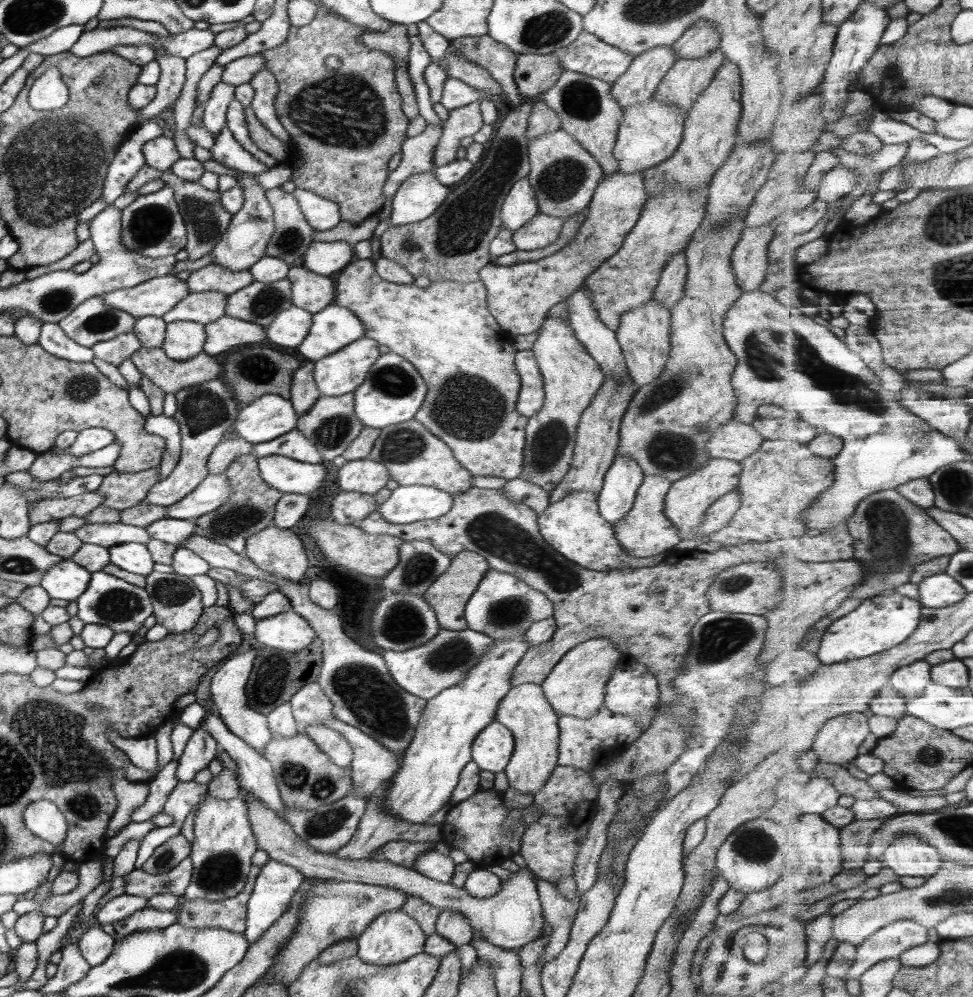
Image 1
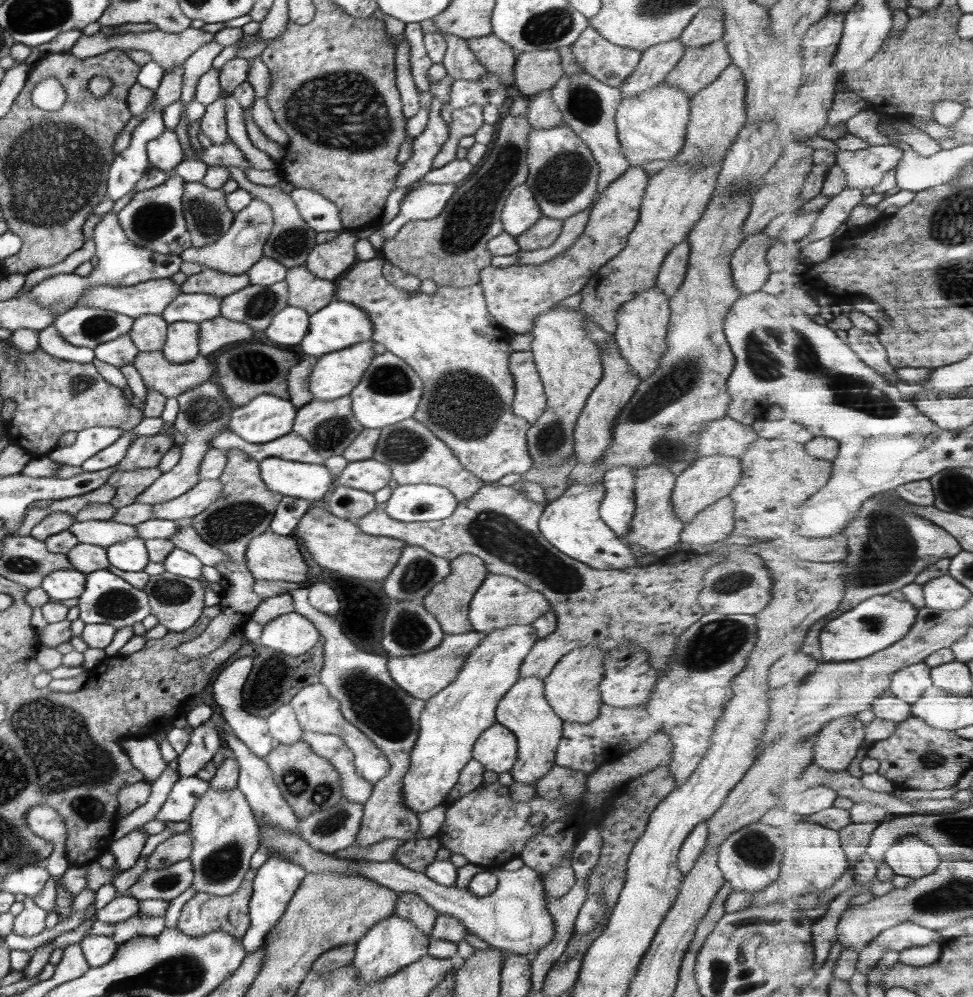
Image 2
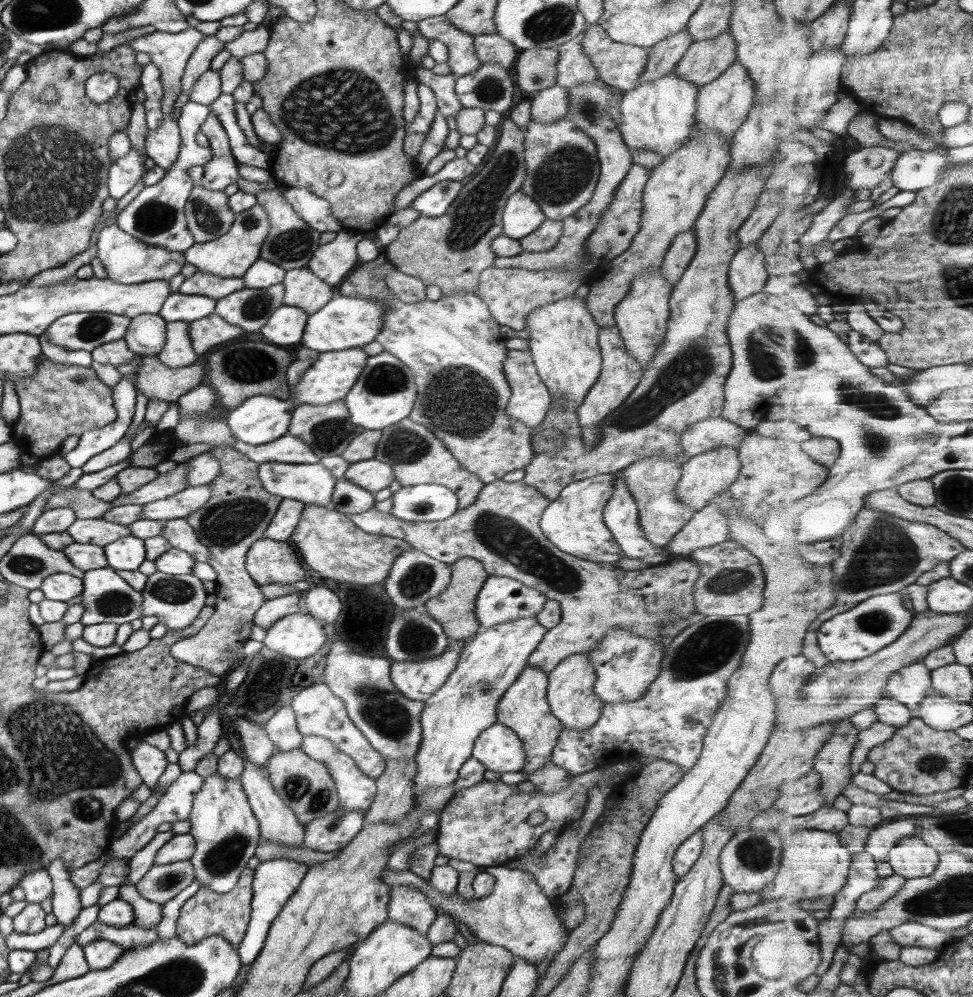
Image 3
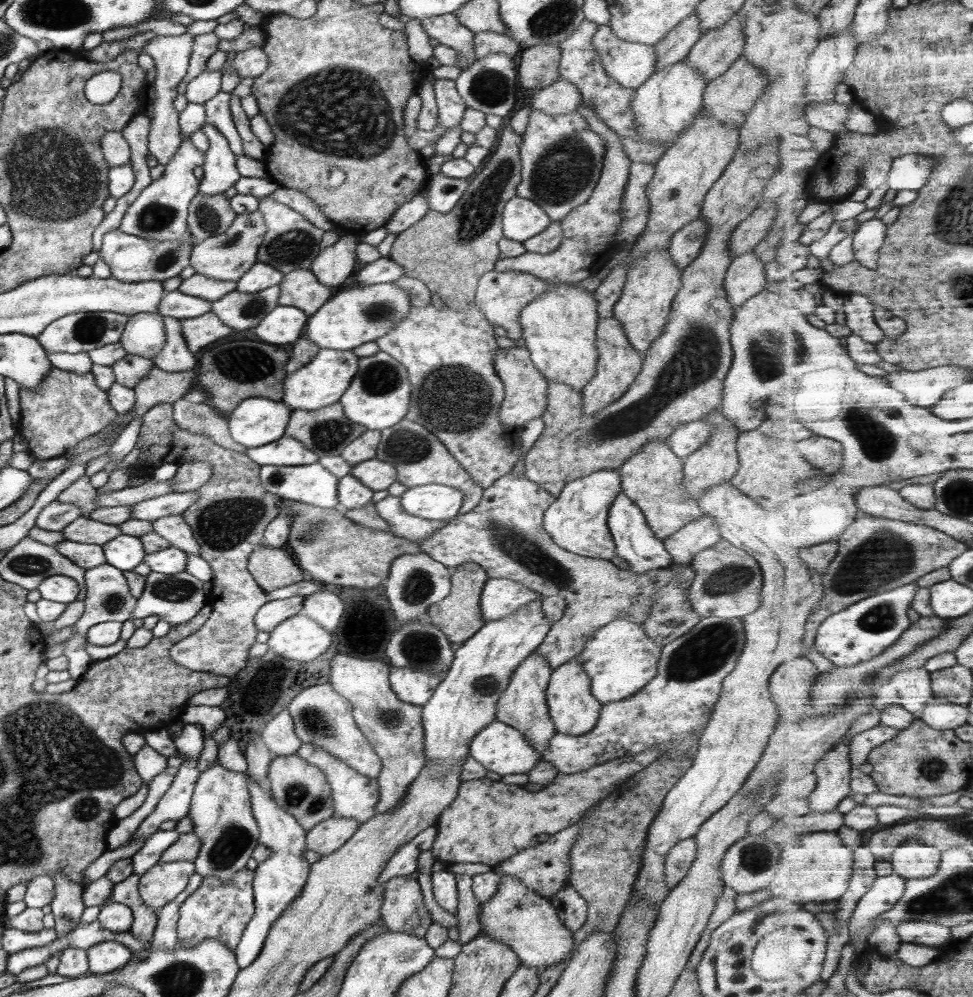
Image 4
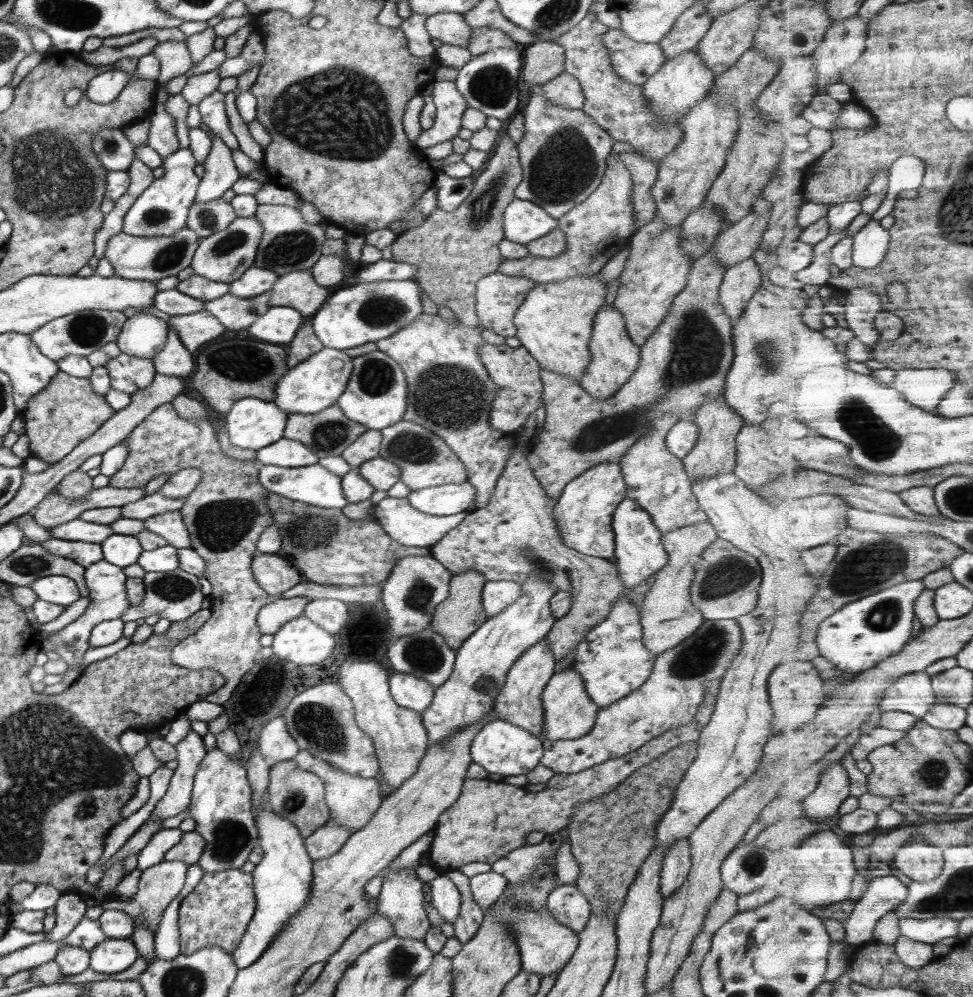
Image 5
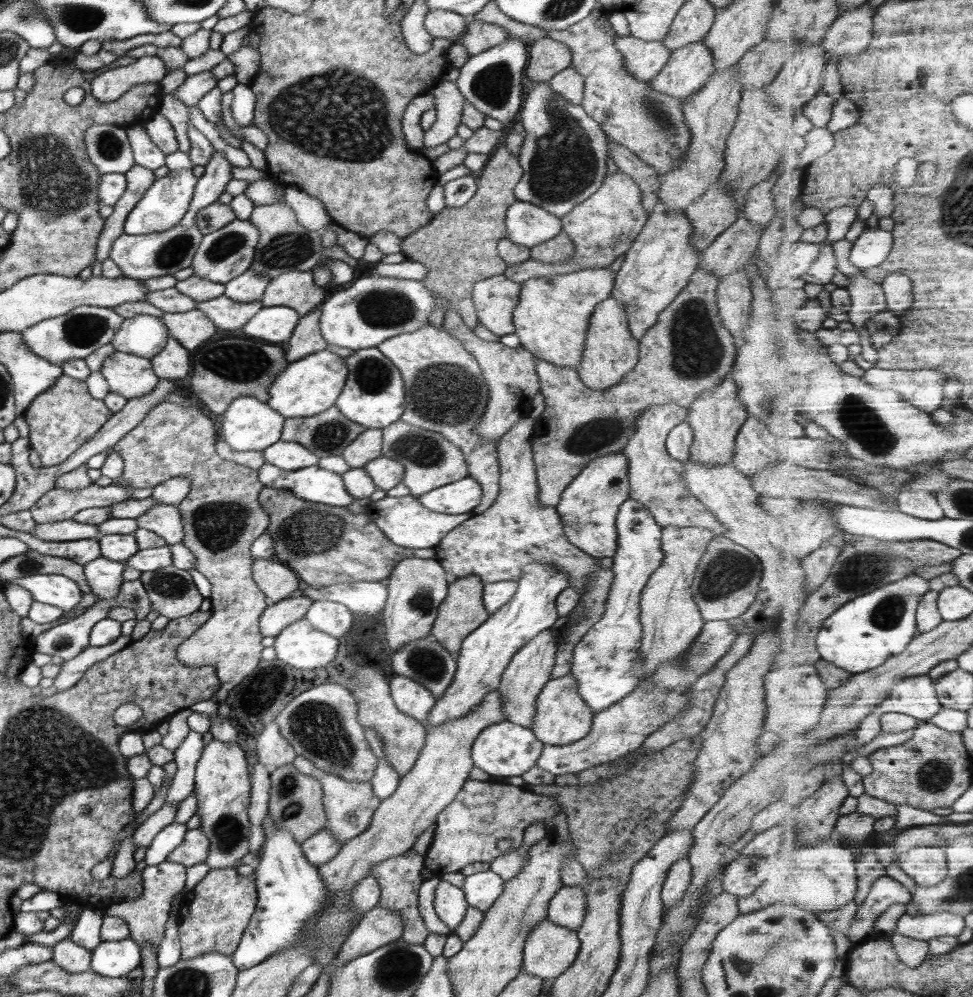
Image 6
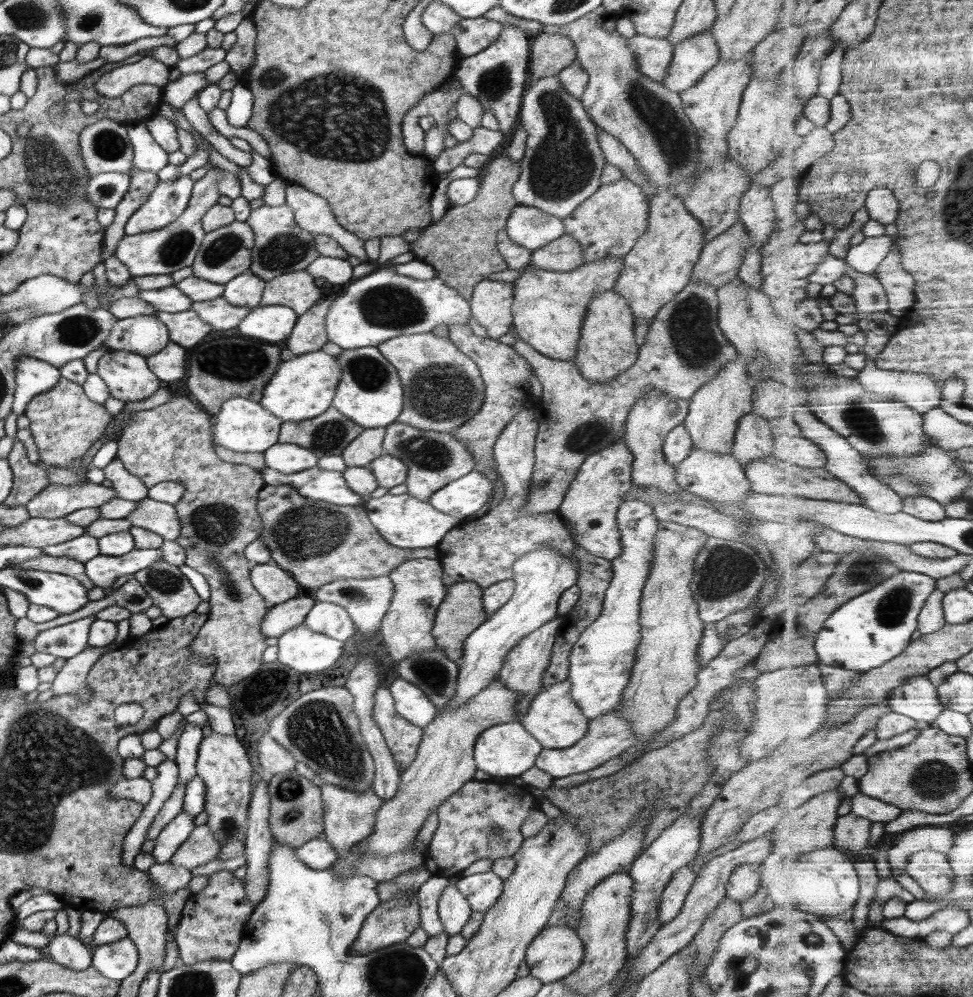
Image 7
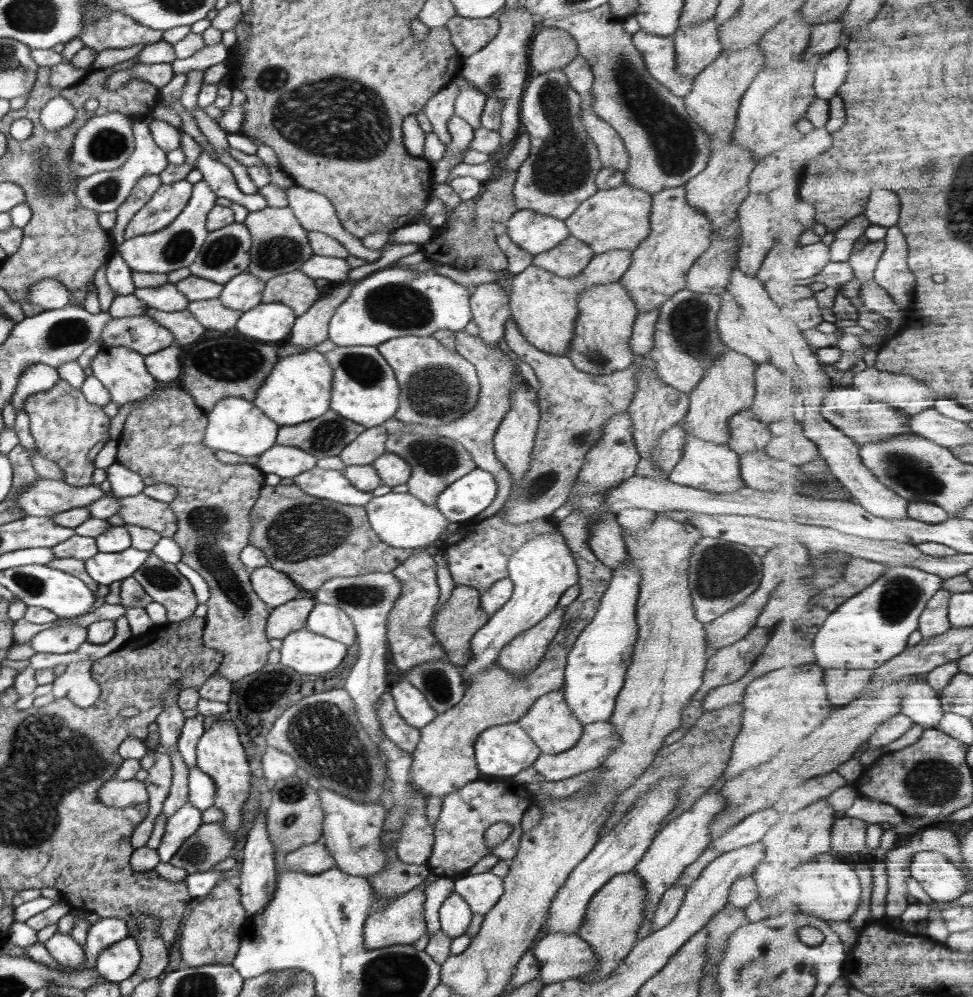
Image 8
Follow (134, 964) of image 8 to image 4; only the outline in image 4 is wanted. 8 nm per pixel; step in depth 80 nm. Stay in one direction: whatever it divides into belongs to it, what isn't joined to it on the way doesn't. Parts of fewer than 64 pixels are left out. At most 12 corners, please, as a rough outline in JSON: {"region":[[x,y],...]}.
{"region":[[114,940],[86,951],[89,971],[117,971],[134,954]]}

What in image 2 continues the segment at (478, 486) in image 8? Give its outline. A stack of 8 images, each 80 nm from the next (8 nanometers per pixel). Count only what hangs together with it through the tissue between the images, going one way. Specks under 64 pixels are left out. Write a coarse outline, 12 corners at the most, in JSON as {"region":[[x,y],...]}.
{"region":[[398,485],[390,518],[415,523],[448,518],[459,502],[447,488]]}

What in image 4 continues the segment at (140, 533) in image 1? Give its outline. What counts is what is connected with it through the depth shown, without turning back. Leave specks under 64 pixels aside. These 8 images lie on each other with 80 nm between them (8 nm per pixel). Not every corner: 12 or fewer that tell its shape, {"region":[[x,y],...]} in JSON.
{"region":[[82,515],[61,532],[66,540],[99,546],[121,533]]}

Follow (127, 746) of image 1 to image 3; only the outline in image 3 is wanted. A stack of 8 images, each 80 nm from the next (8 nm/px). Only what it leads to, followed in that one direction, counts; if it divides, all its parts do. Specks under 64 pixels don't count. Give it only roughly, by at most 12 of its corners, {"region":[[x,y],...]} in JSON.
{"region":[[144,740],[130,751],[142,782],[153,790],[166,753]]}

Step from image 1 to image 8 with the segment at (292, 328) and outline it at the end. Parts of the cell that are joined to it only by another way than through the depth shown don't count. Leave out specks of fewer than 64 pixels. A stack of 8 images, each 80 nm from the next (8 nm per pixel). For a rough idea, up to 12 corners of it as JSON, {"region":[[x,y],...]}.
{"region":[[260,303],[234,328],[262,342],[284,342],[297,316],[285,304]]}

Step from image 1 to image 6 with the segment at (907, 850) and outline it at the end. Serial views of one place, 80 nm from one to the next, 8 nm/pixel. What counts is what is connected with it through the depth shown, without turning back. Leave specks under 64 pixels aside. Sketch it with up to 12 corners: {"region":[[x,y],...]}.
{"region":[[919,846],[899,866],[918,884],[949,876],[947,848]]}

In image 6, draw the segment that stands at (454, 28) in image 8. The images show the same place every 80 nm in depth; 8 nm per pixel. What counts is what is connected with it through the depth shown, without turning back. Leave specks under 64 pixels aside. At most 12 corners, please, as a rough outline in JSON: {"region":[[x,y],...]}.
{"region":[[467,22],[458,40],[468,55],[504,42],[509,34],[497,24]]}

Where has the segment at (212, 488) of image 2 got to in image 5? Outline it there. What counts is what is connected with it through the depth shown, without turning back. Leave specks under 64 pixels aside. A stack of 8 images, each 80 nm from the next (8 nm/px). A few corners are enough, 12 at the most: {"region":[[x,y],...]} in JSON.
{"region":[[156,491],[121,507],[124,518],[144,521],[180,511],[183,498]]}

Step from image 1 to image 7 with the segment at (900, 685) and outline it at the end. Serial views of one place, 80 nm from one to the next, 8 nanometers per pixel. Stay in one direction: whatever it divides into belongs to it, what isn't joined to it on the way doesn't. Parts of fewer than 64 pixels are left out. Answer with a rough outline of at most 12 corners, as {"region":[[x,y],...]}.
{"region":[[927,675],[895,688],[894,712],[934,725],[945,711]]}

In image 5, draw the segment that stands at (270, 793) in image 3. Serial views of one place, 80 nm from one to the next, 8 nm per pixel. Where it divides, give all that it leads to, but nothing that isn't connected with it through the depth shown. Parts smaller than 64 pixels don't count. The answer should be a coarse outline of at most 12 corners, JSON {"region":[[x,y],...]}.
{"region":[[266,804],[253,814],[263,857],[254,916],[236,950],[245,969],[306,904],[313,860]]}

